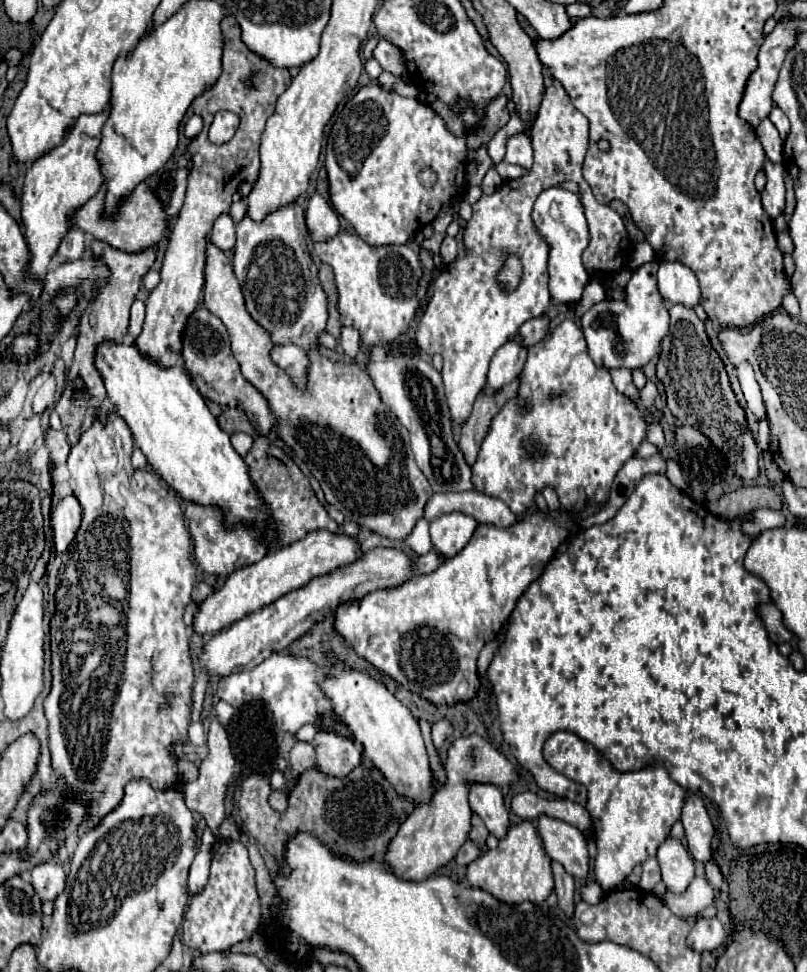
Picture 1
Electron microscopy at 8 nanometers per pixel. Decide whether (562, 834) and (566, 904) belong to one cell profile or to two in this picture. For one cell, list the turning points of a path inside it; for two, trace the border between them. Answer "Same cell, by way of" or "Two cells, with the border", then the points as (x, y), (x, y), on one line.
Two cells, with the border (552, 861), (559, 862), (559, 864), (561, 864), (561, 866), (563, 866), (563, 868), (574, 879), (576, 879), (578, 883)

